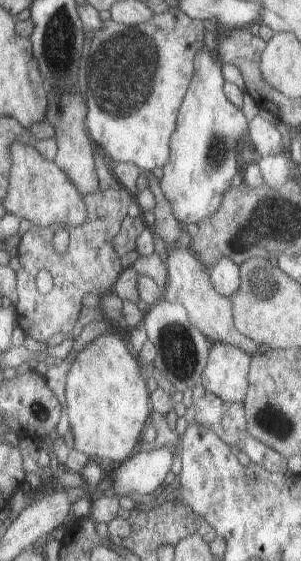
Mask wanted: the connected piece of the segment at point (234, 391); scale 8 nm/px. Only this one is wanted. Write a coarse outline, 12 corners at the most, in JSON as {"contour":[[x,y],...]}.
{"contour":[[216,342],[204,392],[230,404],[248,394],[252,356]]}

